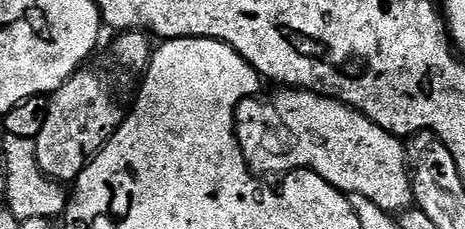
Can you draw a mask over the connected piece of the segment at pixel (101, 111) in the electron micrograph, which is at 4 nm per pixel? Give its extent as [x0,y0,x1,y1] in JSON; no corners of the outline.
[37,70,123,182]

